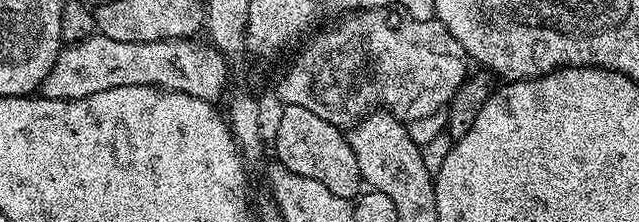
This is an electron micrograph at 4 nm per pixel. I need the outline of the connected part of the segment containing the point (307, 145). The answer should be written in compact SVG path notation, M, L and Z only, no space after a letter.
M283 106L280 111L279 123L275 126L274 157L277 161L297 176L325 184L325 188L339 198L354 199L360 193L361 179L357 156L353 156L346 133L340 127L329 124L329 120L321 120L321 116L309 112L309 108Z

